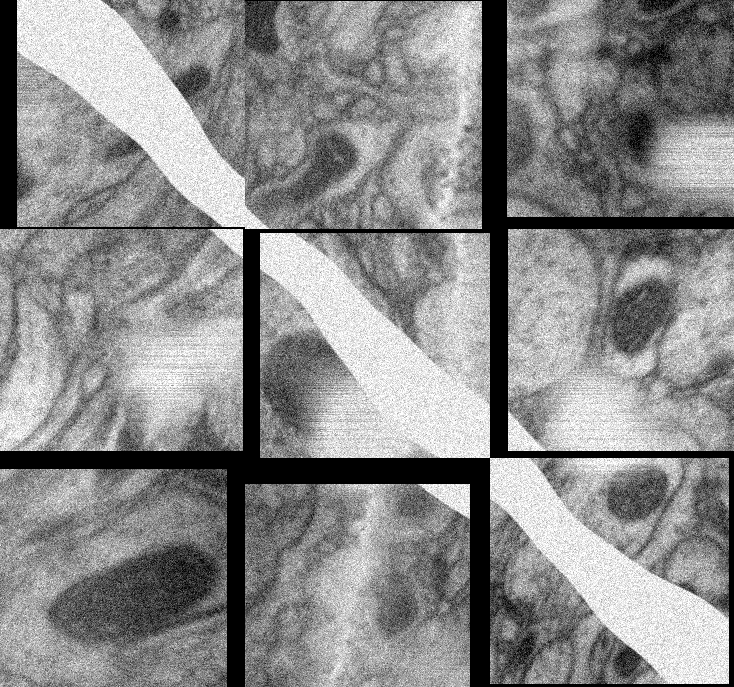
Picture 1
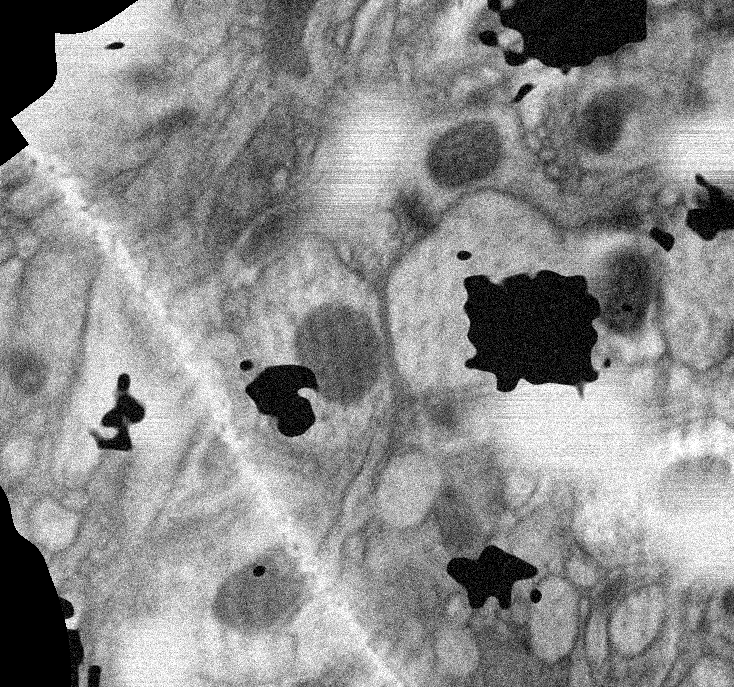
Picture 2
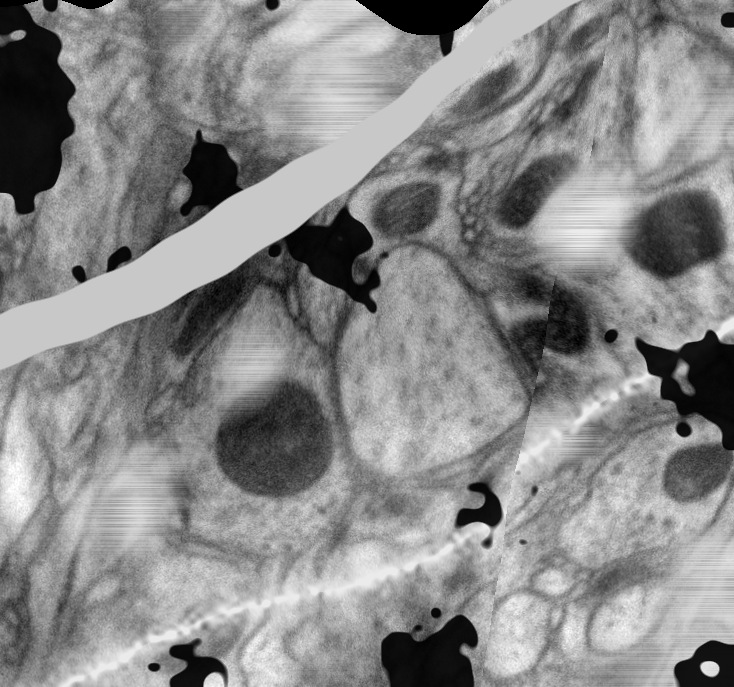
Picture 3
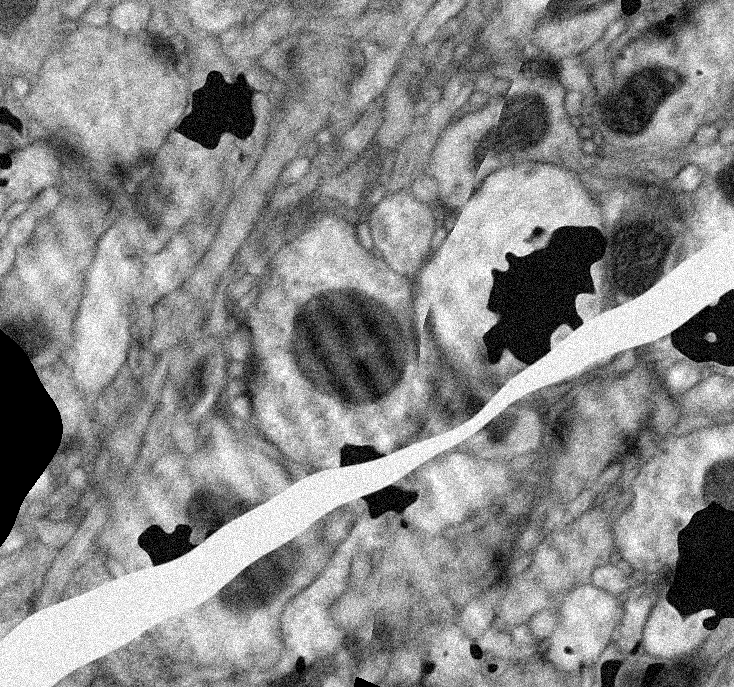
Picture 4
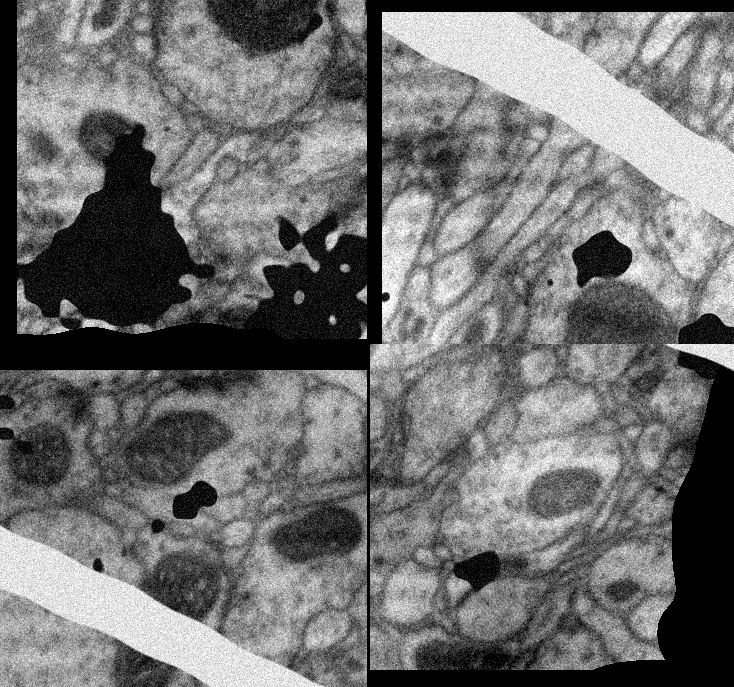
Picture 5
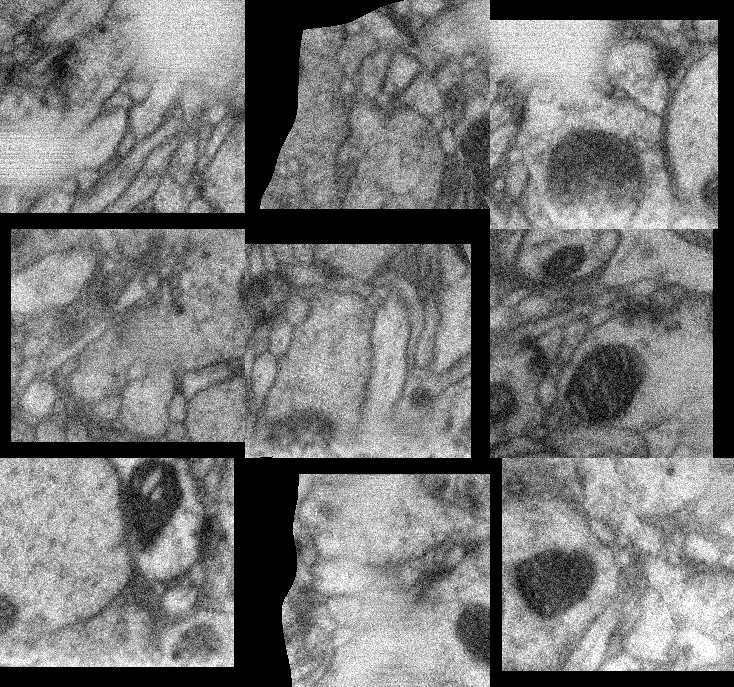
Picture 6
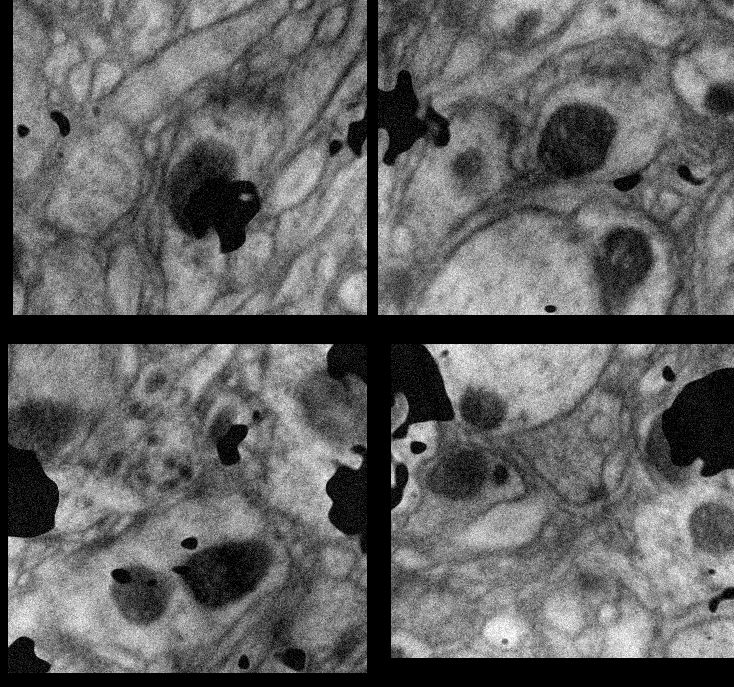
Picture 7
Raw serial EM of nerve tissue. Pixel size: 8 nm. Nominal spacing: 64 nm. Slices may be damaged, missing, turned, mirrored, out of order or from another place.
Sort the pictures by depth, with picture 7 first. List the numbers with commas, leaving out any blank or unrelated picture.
7, 6, 5, 4, 3, 2, 1

